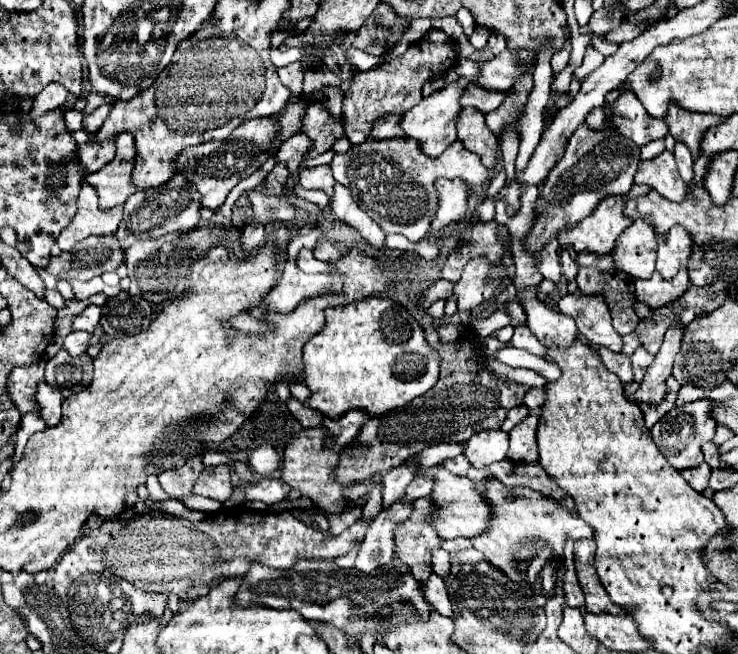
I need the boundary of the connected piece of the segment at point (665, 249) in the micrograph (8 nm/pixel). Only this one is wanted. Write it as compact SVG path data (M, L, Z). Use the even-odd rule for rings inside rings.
M682 227L670 229L670 233L658 239L658 261L656 261L656 271L664 279L672 279L682 265L686 265L692 249L692 239Z

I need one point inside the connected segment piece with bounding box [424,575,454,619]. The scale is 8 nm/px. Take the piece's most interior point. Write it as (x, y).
(436, 592)

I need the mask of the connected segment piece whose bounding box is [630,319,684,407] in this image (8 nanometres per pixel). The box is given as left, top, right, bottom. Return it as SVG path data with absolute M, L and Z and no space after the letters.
M674 319L672 327L666 331L664 343L654 359L654 363L648 367L644 381L640 385L640 389L630 395L630 399L638 405L648 405L648 407L658 407L664 401L666 395L666 379L672 373L672 363L676 353L680 351L680 341L682 341L682 323L678 319Z

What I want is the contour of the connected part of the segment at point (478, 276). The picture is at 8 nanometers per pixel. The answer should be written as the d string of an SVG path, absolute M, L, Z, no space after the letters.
M474 257L468 261L464 267L462 279L454 285L454 295L456 295L456 305L458 311L474 311L480 303L490 299L492 295L498 293L498 285L484 283L486 273L498 263L488 263L482 257Z

